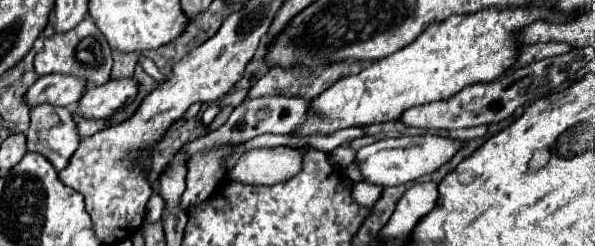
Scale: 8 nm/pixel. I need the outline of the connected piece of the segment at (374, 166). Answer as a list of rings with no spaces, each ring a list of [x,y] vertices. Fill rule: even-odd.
[[[439,134],[385,138],[361,148],[357,152],[357,164],[367,182],[381,184],[381,186],[397,186],[397,184],[413,182],[421,176],[433,174],[443,164],[447,164],[461,148],[463,148],[463,140],[455,140],[455,138],[439,136]]]

